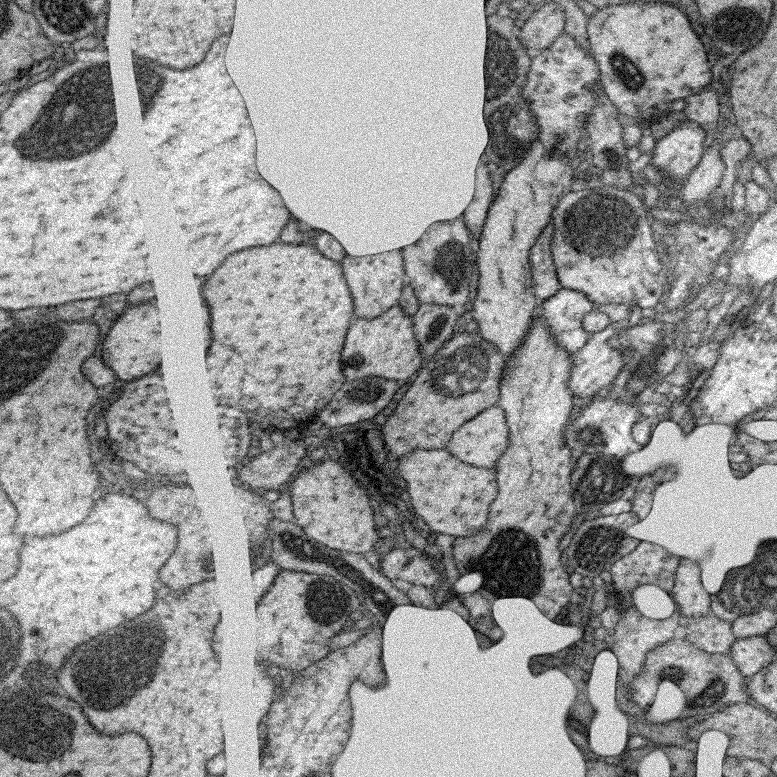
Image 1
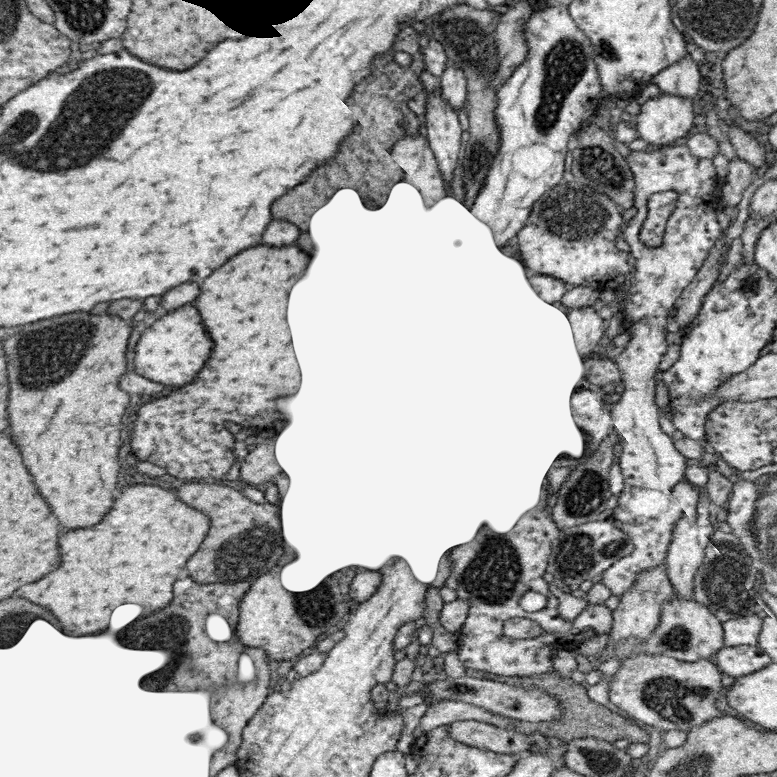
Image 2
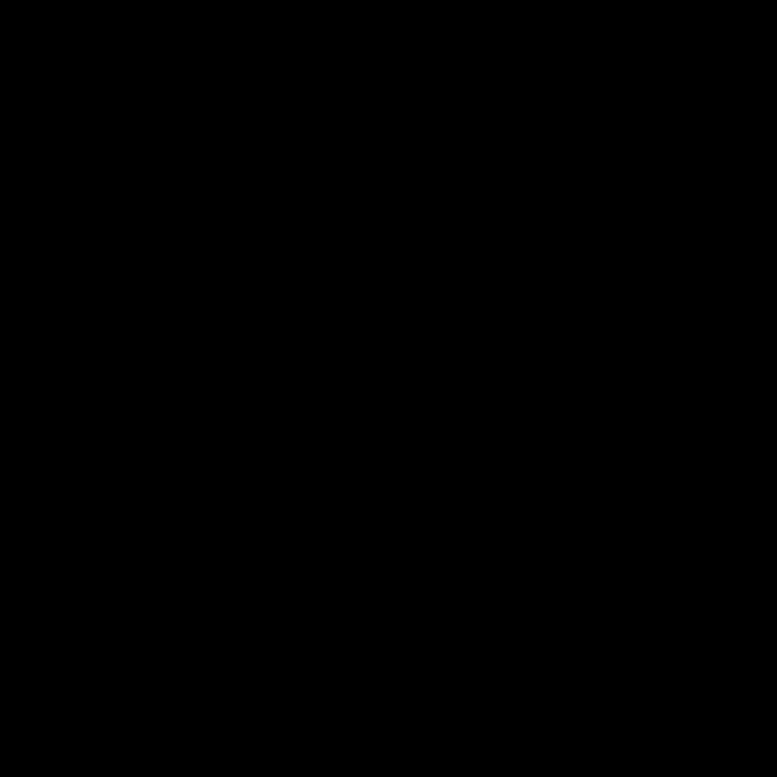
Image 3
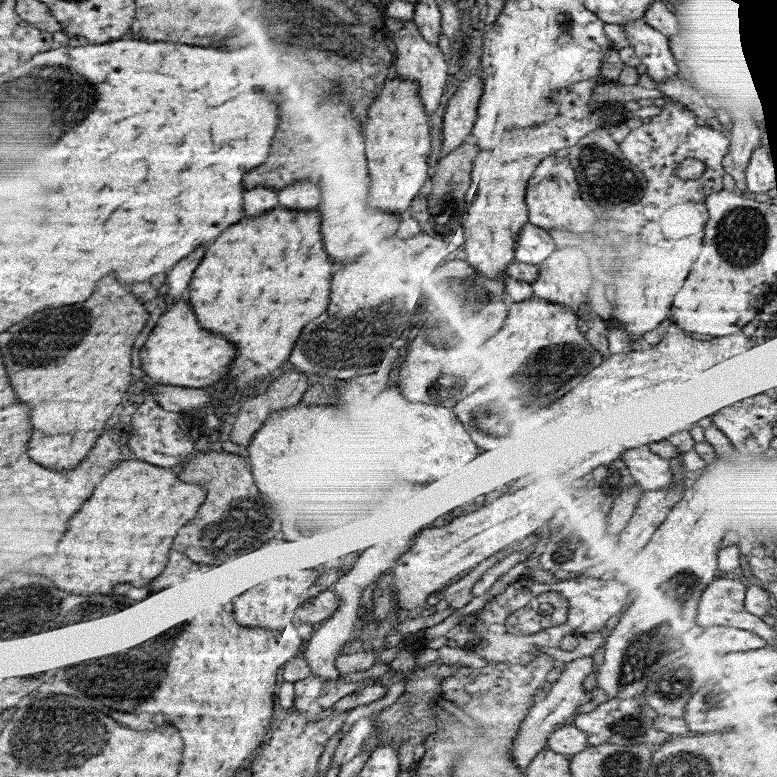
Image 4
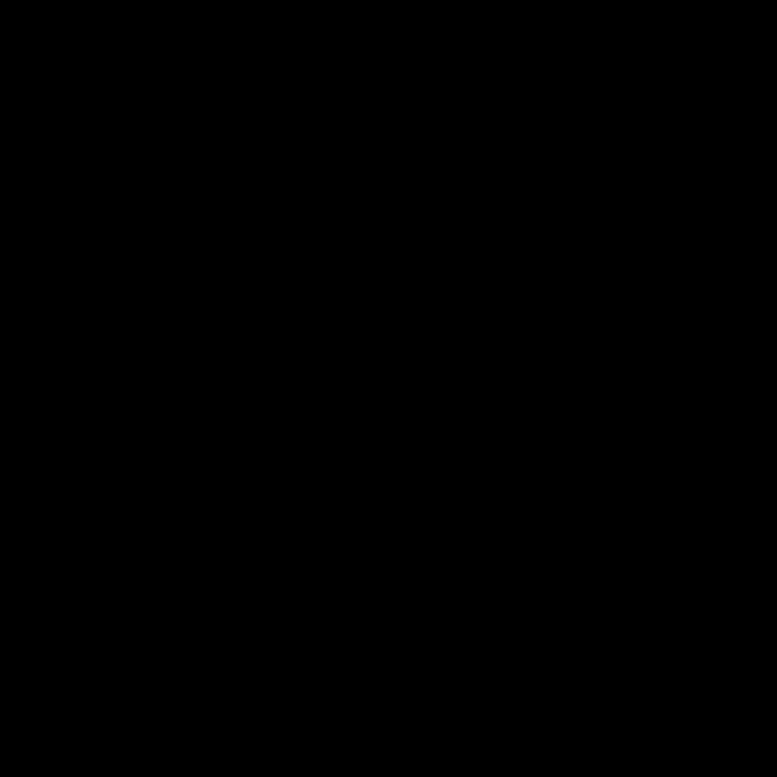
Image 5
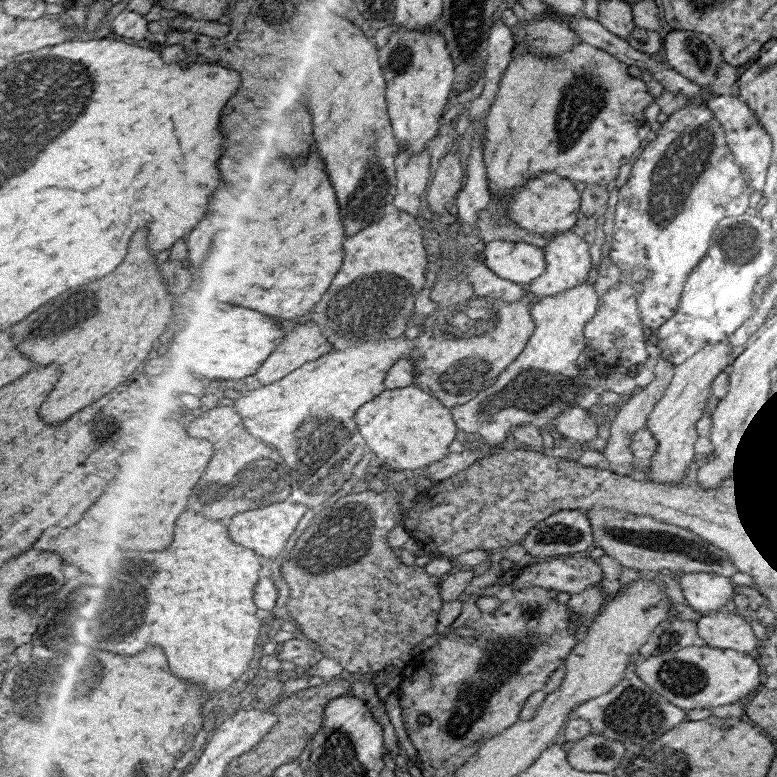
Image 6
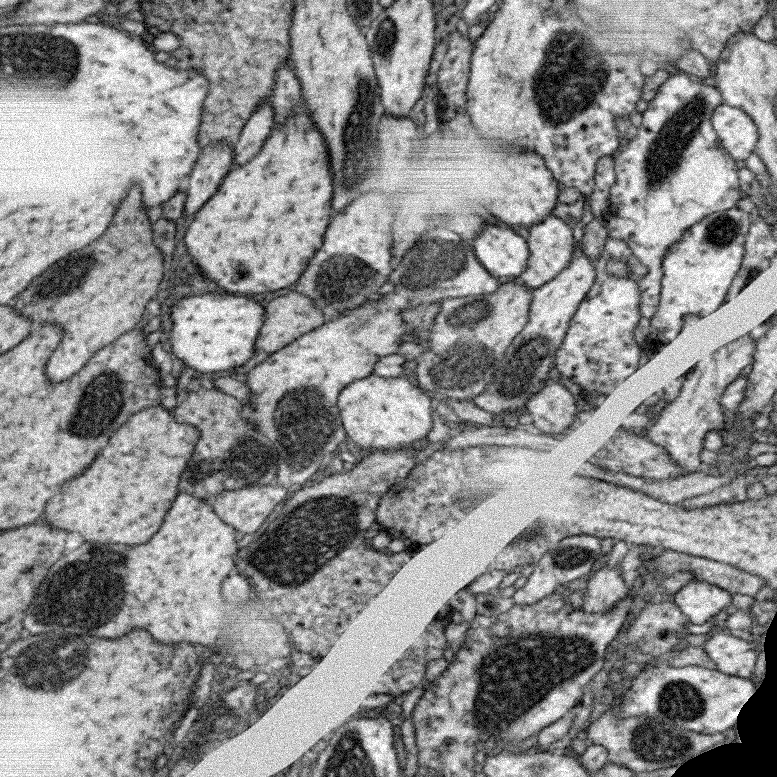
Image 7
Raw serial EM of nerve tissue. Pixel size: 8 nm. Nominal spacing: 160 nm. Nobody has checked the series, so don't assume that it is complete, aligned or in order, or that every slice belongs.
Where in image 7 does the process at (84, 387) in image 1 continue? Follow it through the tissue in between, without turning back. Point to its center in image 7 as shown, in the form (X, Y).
(95, 306)

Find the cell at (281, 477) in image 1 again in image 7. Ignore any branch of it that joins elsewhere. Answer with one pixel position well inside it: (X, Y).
(289, 316)

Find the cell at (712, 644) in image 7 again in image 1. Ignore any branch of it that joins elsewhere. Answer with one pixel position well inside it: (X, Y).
(750, 655)

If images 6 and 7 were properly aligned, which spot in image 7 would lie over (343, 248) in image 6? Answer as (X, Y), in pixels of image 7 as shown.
(327, 242)

